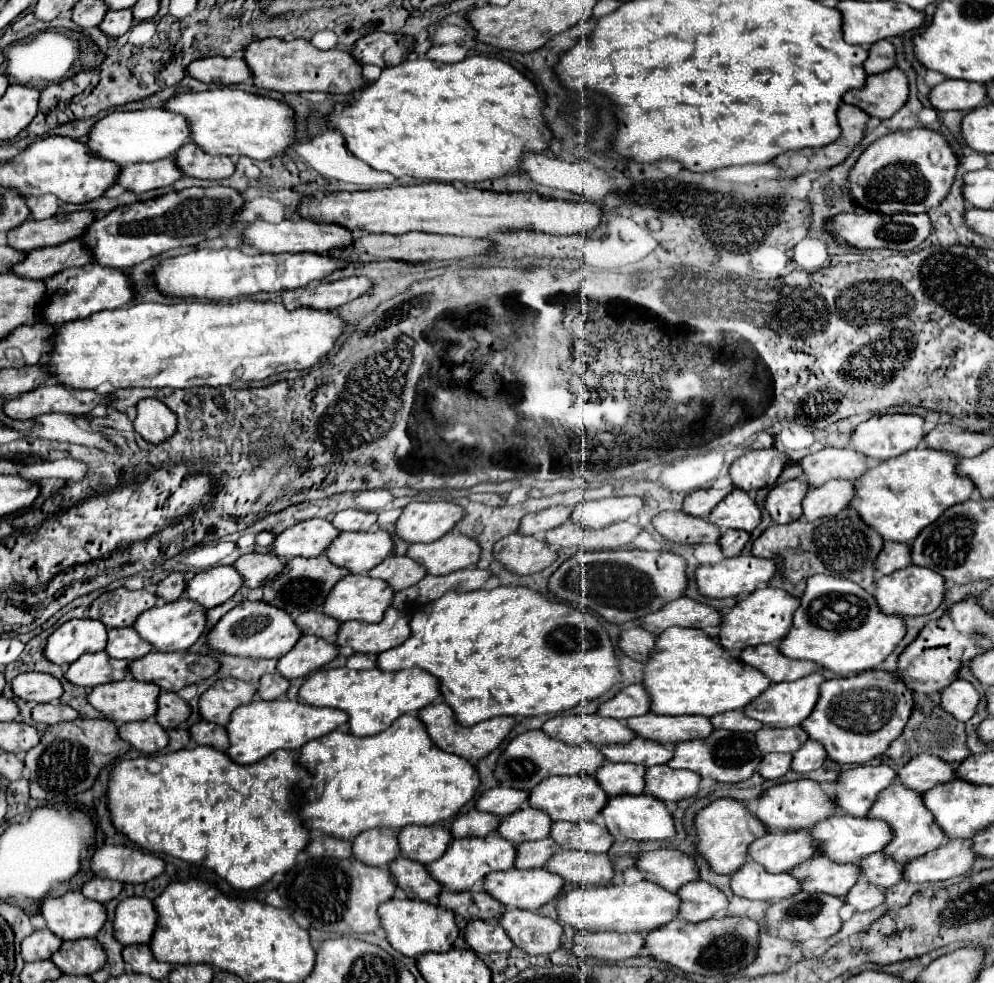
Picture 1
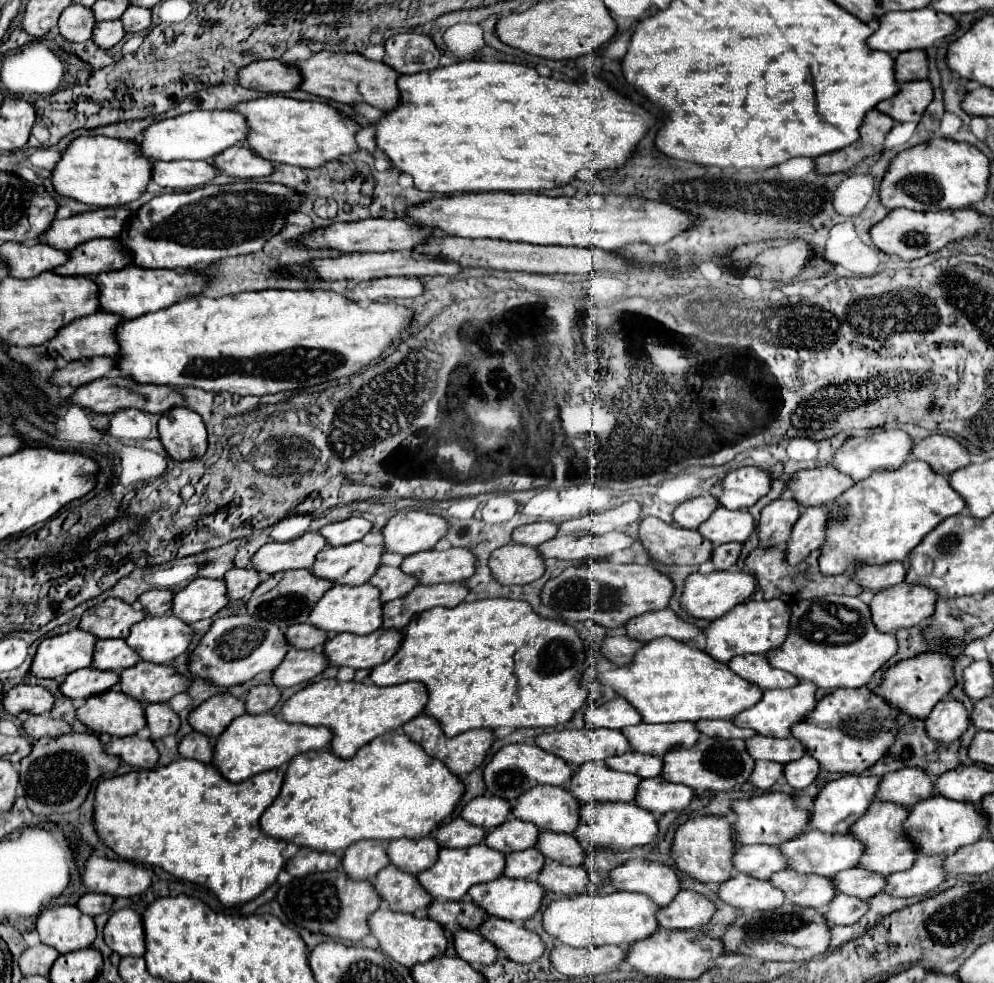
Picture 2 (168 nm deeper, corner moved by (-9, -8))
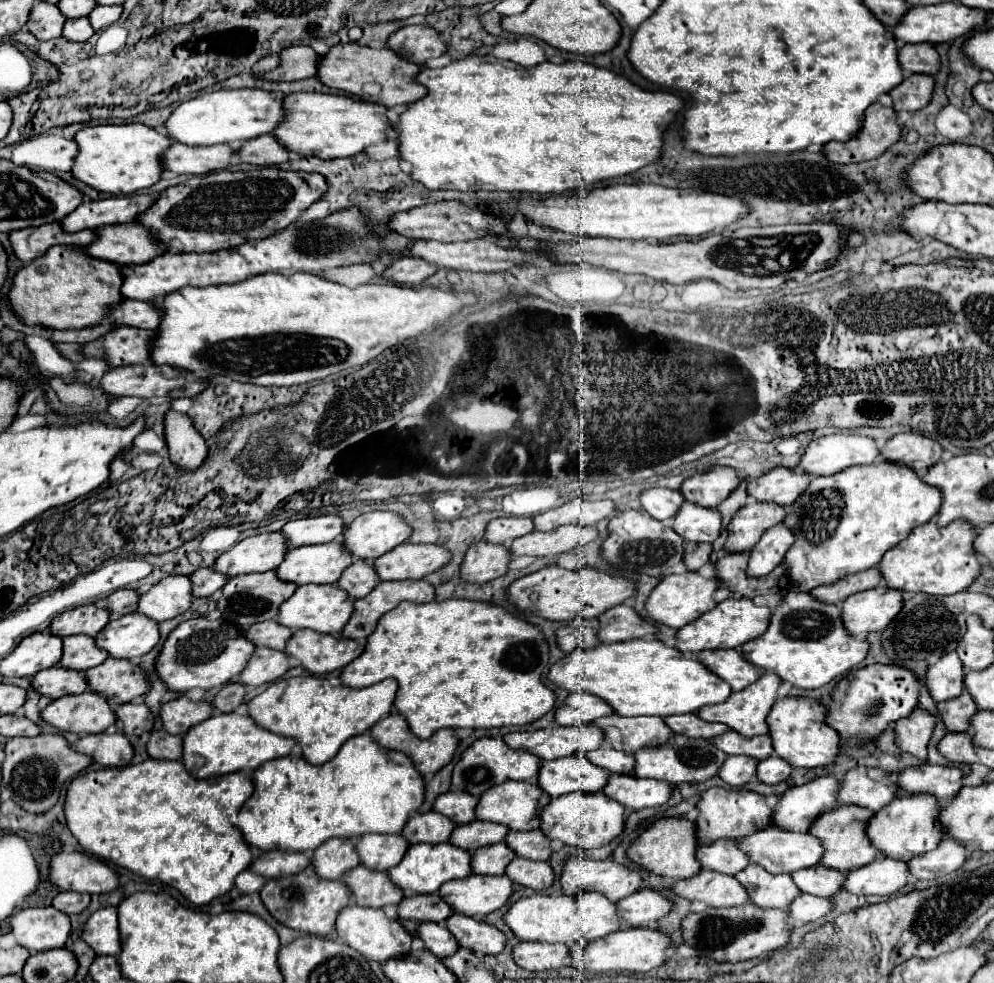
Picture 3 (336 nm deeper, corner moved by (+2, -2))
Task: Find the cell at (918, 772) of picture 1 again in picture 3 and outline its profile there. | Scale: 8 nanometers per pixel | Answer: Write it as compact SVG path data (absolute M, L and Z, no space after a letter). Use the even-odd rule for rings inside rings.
M859 766L841 776L839 804L855 804L879 812L897 794L895 778L877 768Z

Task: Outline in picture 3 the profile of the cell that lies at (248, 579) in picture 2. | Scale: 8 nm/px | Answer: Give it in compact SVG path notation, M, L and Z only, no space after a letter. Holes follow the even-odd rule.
M199 568L193 574L189 574L189 578L191 578L191 590L195 598L203 598L203 596L207 598L213 592L221 590L227 582L227 576L215 572L213 568Z

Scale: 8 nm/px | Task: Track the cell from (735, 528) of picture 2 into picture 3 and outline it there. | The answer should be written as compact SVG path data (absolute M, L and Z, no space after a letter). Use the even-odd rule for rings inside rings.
M685 502L675 514L671 528L687 542L713 542L721 534L721 516L717 510Z

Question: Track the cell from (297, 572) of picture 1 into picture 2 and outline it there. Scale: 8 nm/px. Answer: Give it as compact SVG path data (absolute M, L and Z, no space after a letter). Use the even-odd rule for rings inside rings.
M286 570L286 572L280 572L280 574L274 574L272 576L272 584L270 580L262 582L252 598L248 600L248 606L246 606L246 612L254 618L264 618L264 620L270 620L274 624L278 624L282 630L286 630L288 626L292 624L300 624L300 622L308 622L308 616L314 608L314 604L320 600L320 596L324 596L330 588L334 586L334 582L330 580L324 580L324 578L318 578L314 576L310 570Z

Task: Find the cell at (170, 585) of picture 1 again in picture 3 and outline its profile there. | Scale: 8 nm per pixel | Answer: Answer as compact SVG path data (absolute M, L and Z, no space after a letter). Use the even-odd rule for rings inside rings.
M123 588L123 590L115 590L113 594L109 594L105 608L109 610L113 618L117 618L117 616L131 614L137 606L137 600L139 600L139 594L133 588Z

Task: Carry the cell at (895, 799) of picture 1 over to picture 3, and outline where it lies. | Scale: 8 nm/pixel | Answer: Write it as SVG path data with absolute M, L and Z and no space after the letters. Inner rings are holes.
M837 806L835 810L821 814L815 820L815 826L811 826L811 830L809 830L809 834L819 838L825 848L823 858L819 860L819 866L825 866L825 868L831 868L837 872L849 872L853 868L861 868L865 864L873 862L873 858L879 856L879 852L873 848L871 840L865 834L865 828L867 828L867 822L871 816L873 816L873 812L867 808L861 808L861 806Z

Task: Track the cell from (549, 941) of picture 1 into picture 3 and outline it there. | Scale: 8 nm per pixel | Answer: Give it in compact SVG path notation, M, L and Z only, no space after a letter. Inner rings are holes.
M453 912L447 918L445 928L455 936L461 948L481 954L499 954L505 948L505 934L499 932L495 926L485 924L483 920L473 920L465 914Z

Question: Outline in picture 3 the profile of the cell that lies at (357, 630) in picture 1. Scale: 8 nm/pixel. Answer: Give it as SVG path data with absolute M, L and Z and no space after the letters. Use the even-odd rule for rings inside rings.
M295 630L283 652L297 658L307 672L319 676L345 668L363 652L363 644L315 630Z

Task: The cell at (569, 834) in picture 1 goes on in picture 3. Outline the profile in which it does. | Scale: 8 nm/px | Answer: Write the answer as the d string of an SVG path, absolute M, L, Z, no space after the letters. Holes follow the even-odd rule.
M529 830L529 832L507 832L505 844L511 846L511 850L517 852L517 856L523 856L527 860L549 860L551 848L549 848L549 838L541 834L539 830Z

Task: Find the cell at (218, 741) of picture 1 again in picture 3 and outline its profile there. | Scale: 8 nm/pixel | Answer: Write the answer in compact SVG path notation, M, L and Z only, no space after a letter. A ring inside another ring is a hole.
M151 732L147 742L147 754L157 760L181 760L181 736L171 736L167 732Z

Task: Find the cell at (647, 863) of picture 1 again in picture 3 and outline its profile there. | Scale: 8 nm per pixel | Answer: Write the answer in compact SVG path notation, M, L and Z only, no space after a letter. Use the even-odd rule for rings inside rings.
M571 858L561 874L561 890L565 894L593 890L607 896L611 902L633 894L641 886L641 876L635 870L613 860L597 862L587 858Z

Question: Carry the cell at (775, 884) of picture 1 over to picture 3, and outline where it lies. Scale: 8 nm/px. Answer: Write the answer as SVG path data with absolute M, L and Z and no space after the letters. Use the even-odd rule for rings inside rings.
M701 870L693 878L677 880L671 884L673 894L689 902L705 902L713 908L741 906L747 902L747 890L739 886L733 876L719 874L713 870Z

